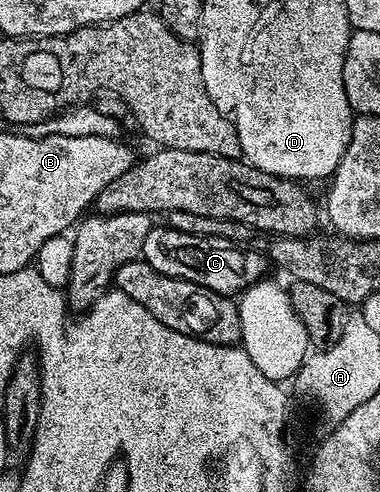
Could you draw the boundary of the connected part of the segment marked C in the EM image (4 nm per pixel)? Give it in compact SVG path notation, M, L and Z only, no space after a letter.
M156 224L146 236L142 258L150 264L150 268L162 272L162 276L190 280L219 294L240 296L263 279L268 274L267 270L270 270L269 259L259 249L244 249L248 248L225 238L190 236L190 232L178 232L173 226Z

